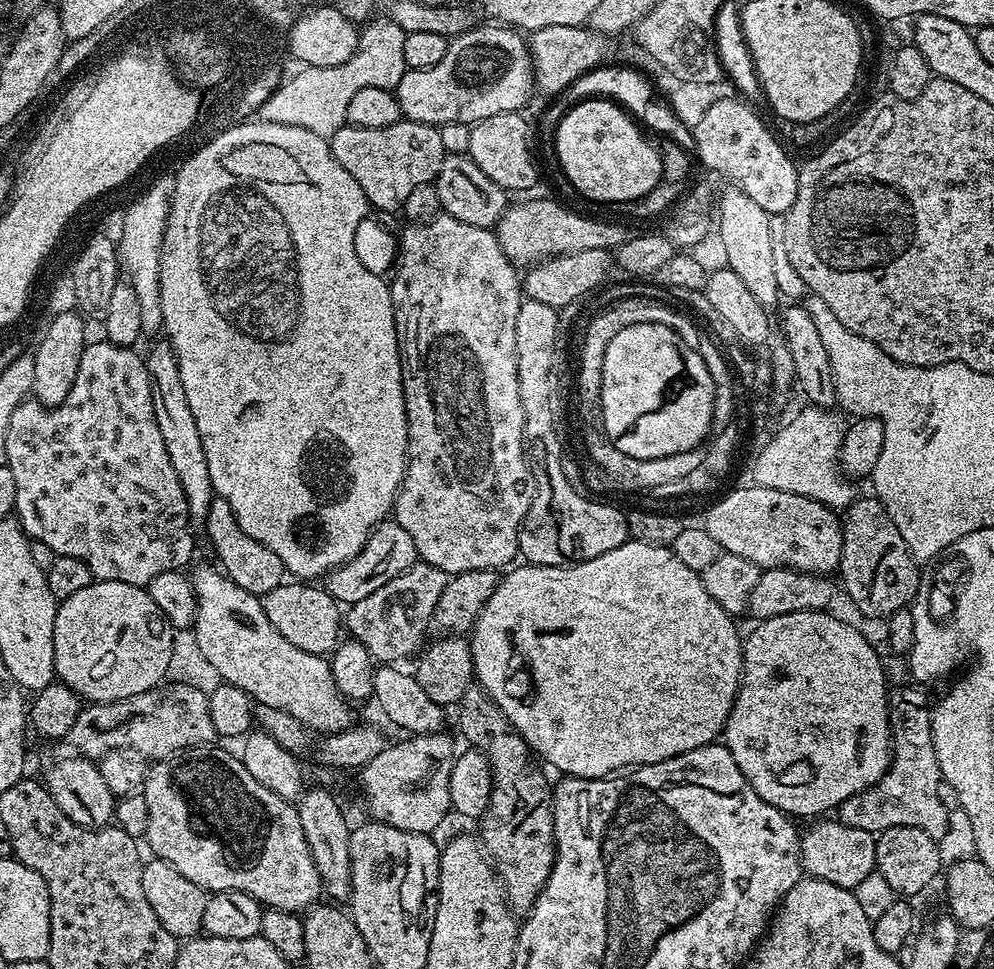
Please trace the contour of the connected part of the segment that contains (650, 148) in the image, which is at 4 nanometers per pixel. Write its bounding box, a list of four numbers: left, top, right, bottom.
[554,98,662,206]

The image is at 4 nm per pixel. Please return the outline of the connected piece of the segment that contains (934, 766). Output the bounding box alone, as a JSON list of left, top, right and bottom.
[838,687,950,841]

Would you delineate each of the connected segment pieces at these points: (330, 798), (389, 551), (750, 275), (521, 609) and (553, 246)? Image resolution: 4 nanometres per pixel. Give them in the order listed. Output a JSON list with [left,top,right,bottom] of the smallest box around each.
[[296,787,352,902],[322,518,418,606],[717,186,780,312],[470,539,744,780],[495,200,629,266]]

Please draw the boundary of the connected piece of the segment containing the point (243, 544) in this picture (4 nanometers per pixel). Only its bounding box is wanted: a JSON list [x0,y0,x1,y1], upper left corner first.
[202,495,286,598]

